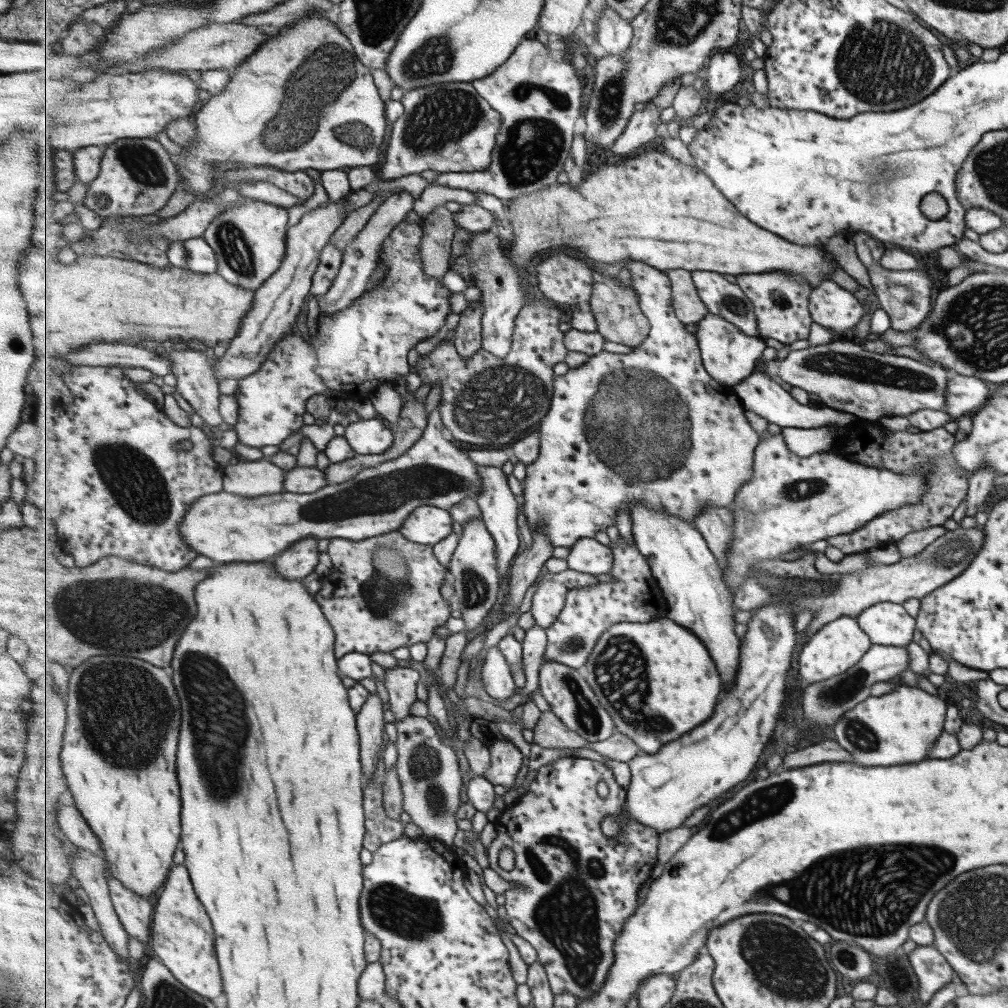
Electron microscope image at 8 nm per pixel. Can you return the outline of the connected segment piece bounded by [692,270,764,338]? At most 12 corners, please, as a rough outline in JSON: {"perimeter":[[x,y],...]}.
{"perimeter":[[717,272],[692,273],[710,312],[741,333],[758,332],[758,313],[746,289]]}

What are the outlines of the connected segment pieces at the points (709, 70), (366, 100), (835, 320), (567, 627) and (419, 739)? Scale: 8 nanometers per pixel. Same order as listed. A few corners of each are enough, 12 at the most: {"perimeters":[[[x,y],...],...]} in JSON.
{"perimeters":[[[719,52],[703,73],[711,92],[723,94],[739,84],[741,62]],[[305,15],[192,118],[217,162],[379,168],[392,121],[337,23]],[[824,280],[811,292],[815,324],[852,331],[863,308],[853,293]],[[622,538],[614,581],[572,589],[545,660],[584,670],[622,622],[667,609],[646,557]],[[428,716],[396,720],[404,812],[455,842],[463,772]]]}

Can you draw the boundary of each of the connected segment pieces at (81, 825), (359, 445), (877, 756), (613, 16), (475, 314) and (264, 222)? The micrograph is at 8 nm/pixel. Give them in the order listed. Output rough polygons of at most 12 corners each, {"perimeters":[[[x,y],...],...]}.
{"perimeters":[[[63,802],[57,821],[73,844],[105,854],[101,840],[74,803]],[[381,419],[346,427],[345,438],[362,455],[382,455],[395,433]],[[919,687],[867,696],[833,739],[859,766],[928,758],[946,704]],[[606,5],[597,40],[608,55],[627,55],[632,22]],[[485,302],[466,310],[455,348],[469,359],[482,349]],[[245,197],[203,237],[217,273],[255,291],[282,267],[287,208]]]}

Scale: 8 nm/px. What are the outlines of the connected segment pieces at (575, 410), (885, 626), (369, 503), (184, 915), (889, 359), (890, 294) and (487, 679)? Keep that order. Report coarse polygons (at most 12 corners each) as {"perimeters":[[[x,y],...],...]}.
{"perimeters":[[[670,276],[652,327],[555,377],[529,528],[571,548],[635,502],[731,507],[761,432],[702,359]],[[873,604],[855,620],[873,645],[903,647],[914,618]],[[443,436],[313,494],[225,490],[182,537],[217,564],[273,562],[306,539],[360,542],[429,504],[483,494]],[[176,864],[154,907],[152,949],[187,988],[226,994],[217,936]],[[852,339],[758,361],[861,420],[943,410],[949,370]],[[853,233],[873,299],[889,329],[909,332],[931,310],[931,278],[919,270],[883,270],[883,244]],[[498,645],[490,647],[482,666],[489,695],[509,700],[515,680]]]}

